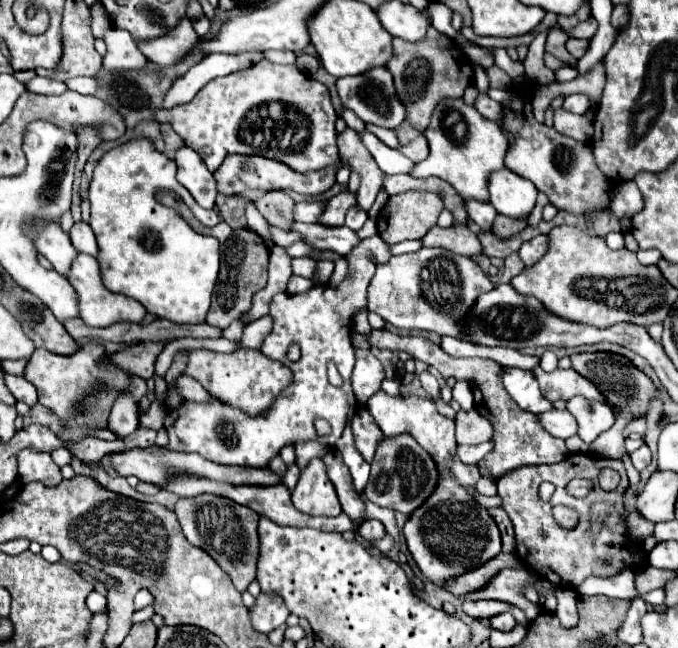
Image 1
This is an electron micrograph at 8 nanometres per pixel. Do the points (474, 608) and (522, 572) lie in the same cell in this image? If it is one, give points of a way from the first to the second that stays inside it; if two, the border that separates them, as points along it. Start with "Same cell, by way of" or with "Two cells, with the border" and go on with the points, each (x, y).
Two cells, with the border (466, 597), (472, 600), (486, 599), (512, 603), (525, 612), (528, 622)

